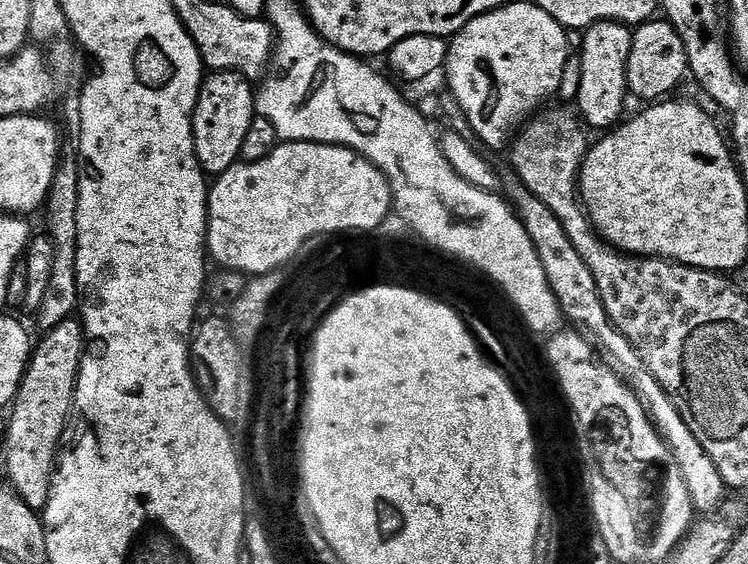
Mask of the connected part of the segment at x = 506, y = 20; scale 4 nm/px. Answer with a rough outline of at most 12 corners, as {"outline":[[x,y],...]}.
{"outline":[[509,2],[451,37],[451,99],[505,147],[557,95],[569,33]]}

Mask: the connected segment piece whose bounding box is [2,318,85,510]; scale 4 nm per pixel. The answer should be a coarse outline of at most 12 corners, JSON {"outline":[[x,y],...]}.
{"outline":[[84,330],[43,333],[2,437],[7,483],[48,505]]}

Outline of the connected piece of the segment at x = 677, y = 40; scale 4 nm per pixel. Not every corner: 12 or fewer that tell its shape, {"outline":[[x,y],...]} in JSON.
{"outline":[[667,19],[633,31],[628,91],[663,101],[688,75],[686,46]]}

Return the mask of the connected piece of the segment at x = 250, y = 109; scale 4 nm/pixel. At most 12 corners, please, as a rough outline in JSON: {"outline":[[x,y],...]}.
{"outline":[[238,72],[200,85],[192,137],[200,167],[221,176],[240,160],[257,115]]}

